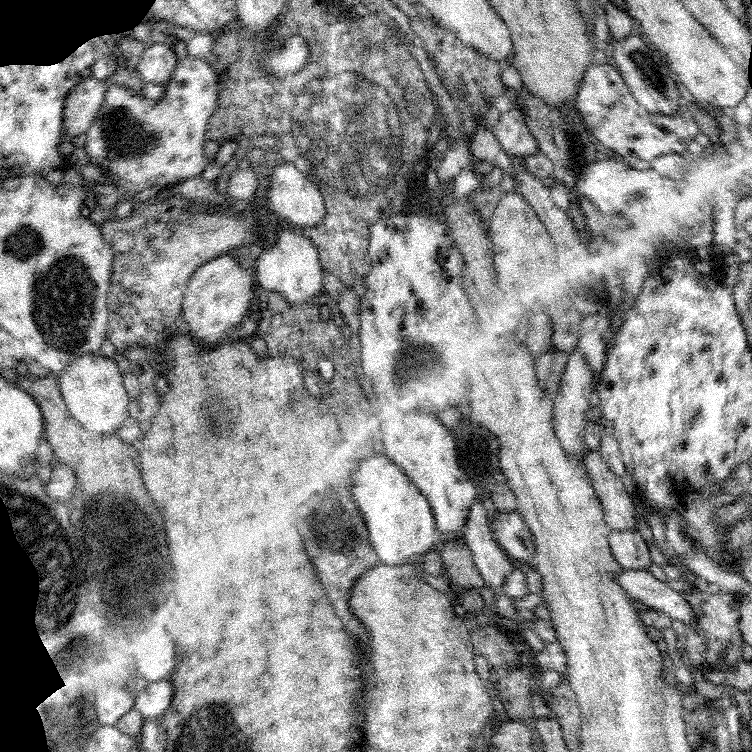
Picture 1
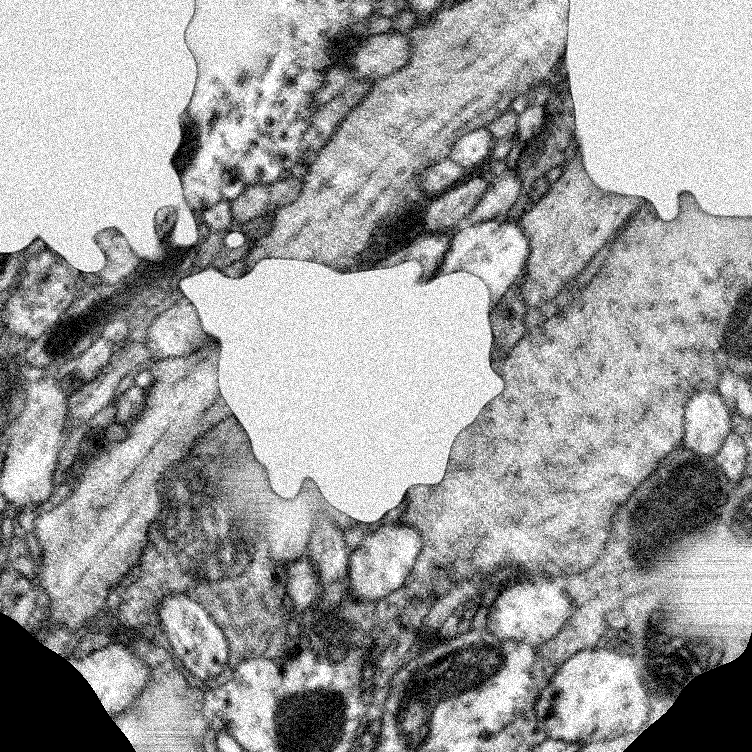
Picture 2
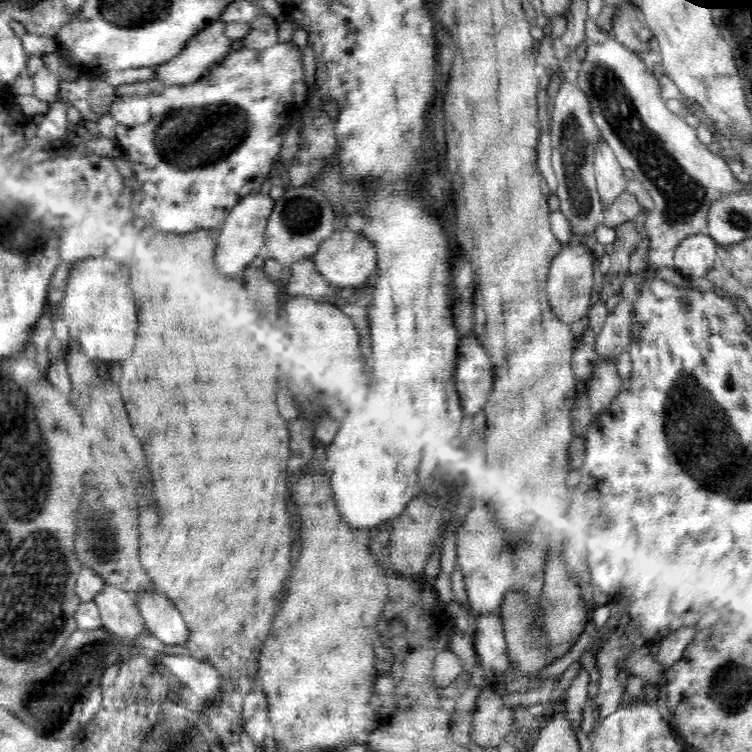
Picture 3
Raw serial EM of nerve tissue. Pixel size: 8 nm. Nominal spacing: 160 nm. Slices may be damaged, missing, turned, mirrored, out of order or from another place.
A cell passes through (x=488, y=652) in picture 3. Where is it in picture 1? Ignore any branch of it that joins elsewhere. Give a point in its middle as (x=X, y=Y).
(x=512, y=534)

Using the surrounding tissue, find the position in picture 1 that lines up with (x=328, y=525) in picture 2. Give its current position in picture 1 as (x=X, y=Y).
(x=284, y=250)

